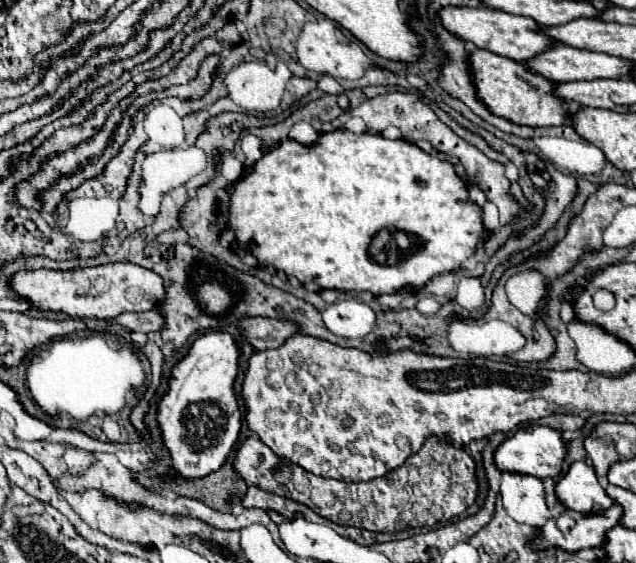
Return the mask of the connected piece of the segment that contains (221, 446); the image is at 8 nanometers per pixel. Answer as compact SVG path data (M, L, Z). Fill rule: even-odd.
M205 333L191 345L187 357L173 367L169 393L159 405L157 419L165 447L171 453L171 467L185 479L197 479L217 471L237 445L243 423L235 397L239 355L241 347L231 333Z

